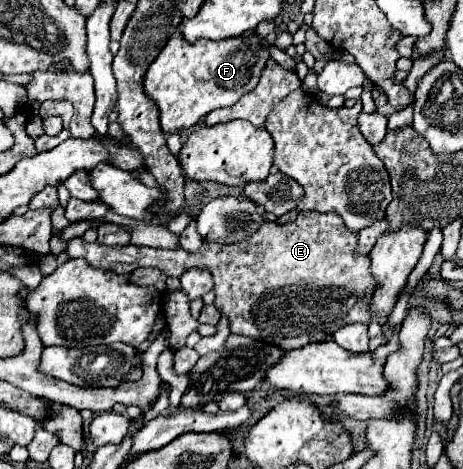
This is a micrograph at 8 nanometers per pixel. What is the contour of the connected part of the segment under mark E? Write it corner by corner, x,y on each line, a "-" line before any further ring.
334,212
314,214
316,218
308,218
300,214
294,222
276,224
266,222
254,234
246,236
238,244
216,244
204,242
198,252
186,252
182,248
176,250
160,250
160,248
146,248
146,246
104,246
104,244
88,244
82,238
72,238
68,242
66,254
70,258
86,258
92,266
110,268
118,274
130,274
136,268
158,266
166,270
168,276
180,278
188,268
206,268
214,276
214,292
216,292
216,308
228,316
230,332
242,334
250,338
266,338
266,342
274,342
284,346
286,350
302,348
312,342
322,342
328,334
332,336
338,326
364,322
368,324
372,318
370,302
372,294
378,286
374,276
370,274
370,258
356,252
356,234
346,230
342,218

